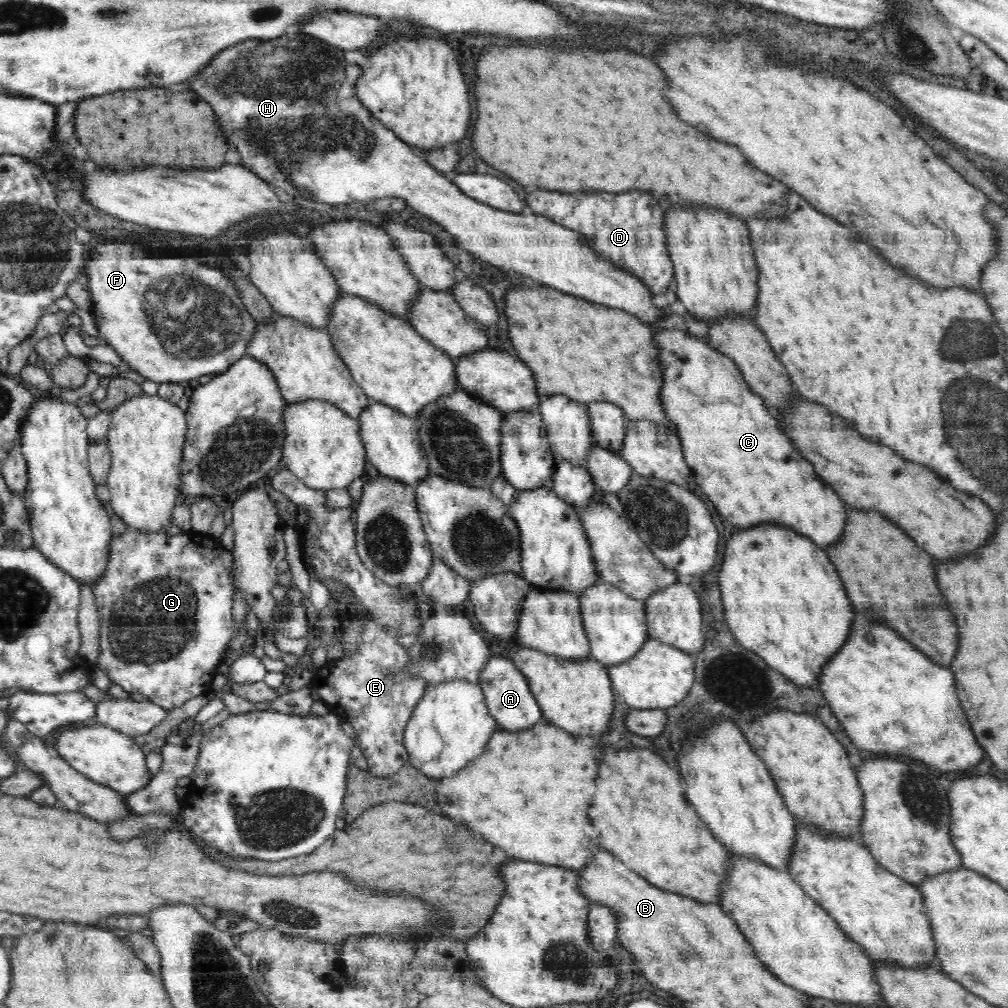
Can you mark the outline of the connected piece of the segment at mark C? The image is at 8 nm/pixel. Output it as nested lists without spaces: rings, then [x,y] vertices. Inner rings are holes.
[[[662,330],[654,334],[654,340],[660,346],[660,352],[657,348],[657,362],[662,372],[662,383],[660,389],[661,407],[664,408],[665,415],[670,424],[673,424],[677,430],[677,435],[681,440],[681,447],[684,453],[685,461],[689,466],[689,470],[693,474],[696,484],[702,488],[705,496],[712,500],[712,504],[716,506],[716,510],[720,512],[720,516],[724,516],[734,528],[748,528],[748,524],[758,524],[758,522],[778,522],[780,525],[787,526],[789,529],[800,532],[802,536],[812,536],[812,540],[819,546],[820,549],[826,550],[828,546],[833,545],[834,540],[840,538],[840,532],[844,530],[844,512],[842,508],[841,498],[834,492],[830,485],[823,482],[823,480],[815,473],[815,468],[811,462],[808,462],[794,447],[791,440],[786,436],[779,427],[776,417],[769,412],[769,408],[764,405],[762,397],[752,392],[748,387],[748,383],[744,380],[740,369],[736,363],[732,361],[731,357],[724,355],[719,350],[712,350],[704,340],[690,336],[682,330]]]

